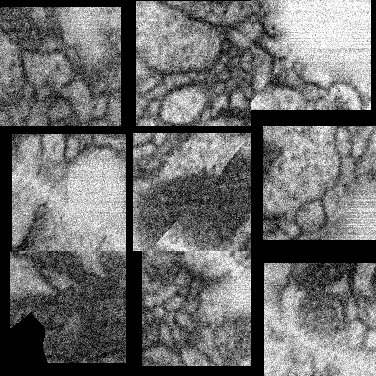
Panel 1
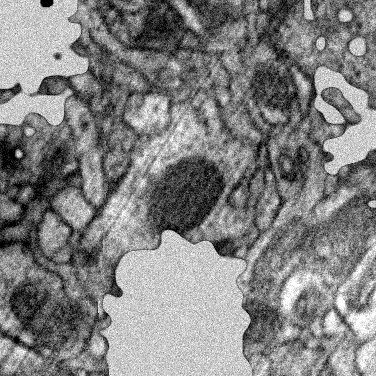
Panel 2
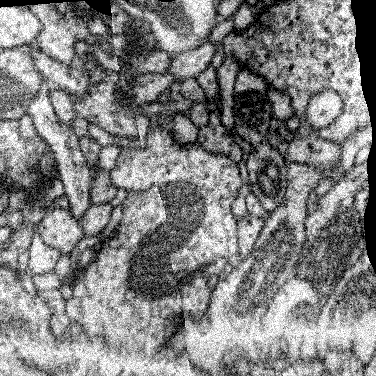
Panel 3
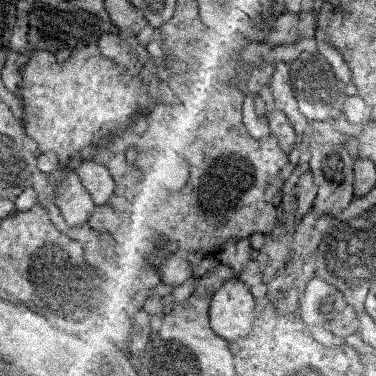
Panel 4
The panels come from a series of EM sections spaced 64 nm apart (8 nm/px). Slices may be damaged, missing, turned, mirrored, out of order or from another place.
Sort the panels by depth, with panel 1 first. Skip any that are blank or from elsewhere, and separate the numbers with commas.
1, 3, 2, 4

